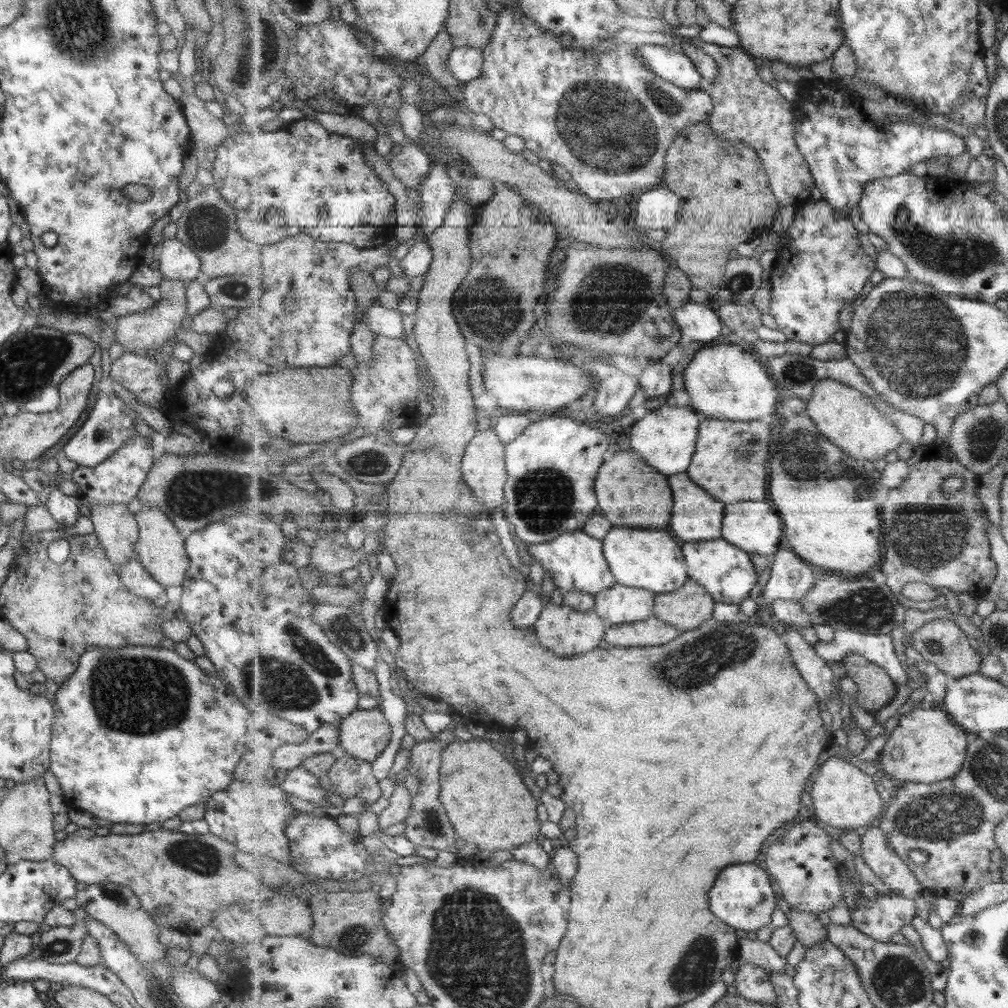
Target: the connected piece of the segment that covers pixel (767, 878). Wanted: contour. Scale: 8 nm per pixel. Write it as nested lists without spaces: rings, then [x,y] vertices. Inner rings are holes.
[[[754,863],[735,864],[721,872],[721,880],[713,886],[713,912],[717,918],[733,929],[757,933],[761,928],[771,925],[771,916],[777,907],[776,894],[773,892],[771,874]]]

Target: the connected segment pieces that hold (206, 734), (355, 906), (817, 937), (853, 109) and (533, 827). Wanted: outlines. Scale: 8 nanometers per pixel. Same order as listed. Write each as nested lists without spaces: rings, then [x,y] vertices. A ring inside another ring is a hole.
[[[124,646],[119,648],[99,648],[93,647],[92,649],[85,650],[85,652],[81,653],[77,661],[77,666],[74,668],[74,671],[69,675],[69,678],[62,682],[59,685],[57,691],[54,692],[55,700],[52,702],[52,711],[53,711],[53,722],[50,734],[49,741],[49,768],[48,771],[53,773],[53,776],[57,779],[58,785],[61,787],[63,794],[63,804],[65,809],[73,808],[83,810],[86,813],[91,814],[95,819],[103,818],[103,820],[107,820],[112,822],[113,824],[140,824],[146,825],[151,824],[151,822],[159,822],[162,823],[163,820],[167,820],[167,818],[173,818],[173,816],[178,816],[178,812],[183,810],[183,808],[187,808],[188,806],[193,806],[197,803],[204,803],[205,800],[209,799],[213,792],[219,792],[219,790],[223,790],[233,778],[236,777],[242,770],[237,770],[235,772],[235,764],[239,762],[240,765],[244,765],[239,758],[241,758],[241,754],[245,752],[245,734],[247,734],[247,710],[241,706],[241,702],[237,700],[236,696],[230,691],[230,688],[225,684],[221,677],[209,675],[205,671],[199,669],[197,665],[195,665],[193,660],[189,658],[184,658],[180,656],[175,650],[167,650],[161,648],[161,650],[157,650],[157,648],[149,648],[148,646]],[[207,700],[213,700],[215,702],[215,710],[211,710],[211,708],[207,708],[205,706],[205,702]]]
[[[372,891],[368,892],[320,892],[310,897],[310,908],[312,909],[314,926],[310,939],[315,945],[333,947],[348,956],[369,955],[385,964],[395,964],[402,955],[402,950],[395,944],[392,938],[387,936],[388,929],[382,920],[381,906],[383,902],[381,896]]]
[[[791,908],[786,916],[788,925],[795,932],[799,943],[805,947],[815,946],[828,939],[827,927],[821,924],[817,914]]]
[[[815,78],[809,86],[801,86],[801,98],[796,102],[796,143],[804,153],[812,169],[813,178],[816,180],[816,190],[822,193],[823,201],[832,204],[842,212],[855,208],[862,199],[863,190],[872,180],[883,177],[897,176],[909,173],[909,168],[925,162],[930,158],[940,158],[949,155],[952,158],[963,155],[967,146],[963,138],[953,132],[940,130],[929,124],[912,124],[904,122],[889,122],[883,120],[884,125],[875,124],[861,109],[860,98],[840,94],[837,88],[828,88],[828,84]]]
[[[475,737],[469,741],[456,739],[447,745],[442,752],[440,768],[441,792],[440,799],[444,804],[450,821],[453,823],[458,836],[471,846],[477,846],[483,855],[496,850],[513,850],[522,844],[538,841],[540,838],[541,821],[537,818],[537,804],[527,789],[523,778],[519,776],[516,765],[505,760],[505,750],[493,737]]]

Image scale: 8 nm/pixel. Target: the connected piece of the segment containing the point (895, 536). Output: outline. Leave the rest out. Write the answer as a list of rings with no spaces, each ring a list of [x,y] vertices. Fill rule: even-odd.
[[[919,446],[921,450],[915,450],[914,455],[907,461],[910,466],[909,478],[899,488],[891,489],[889,500],[883,506],[883,546],[885,546],[885,558],[880,566],[881,572],[886,575],[886,585],[894,592],[897,600],[908,608],[917,608],[927,615],[929,610],[945,607],[947,594],[939,592],[935,599],[927,601],[915,601],[903,596],[903,586],[909,582],[923,582],[940,590],[947,588],[953,593],[961,593],[965,598],[973,597],[978,600],[985,597],[990,584],[997,578],[998,566],[993,561],[992,541],[988,536],[989,518],[985,513],[983,502],[979,500],[979,476],[969,470],[959,461],[957,453],[949,454],[947,447],[943,454],[939,452],[927,452],[927,450],[939,450],[937,446]],[[961,475],[965,479],[965,486],[959,492],[943,492],[943,485],[949,477]]]

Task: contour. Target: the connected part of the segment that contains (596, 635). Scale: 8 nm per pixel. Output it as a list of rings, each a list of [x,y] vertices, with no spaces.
[[[549,602],[533,627],[535,634],[539,636],[540,643],[545,648],[555,652],[557,656],[569,657],[595,650],[599,646],[599,642],[604,639],[609,626],[609,622],[601,618],[595,609],[583,612],[571,608],[564,602],[560,605]]]

